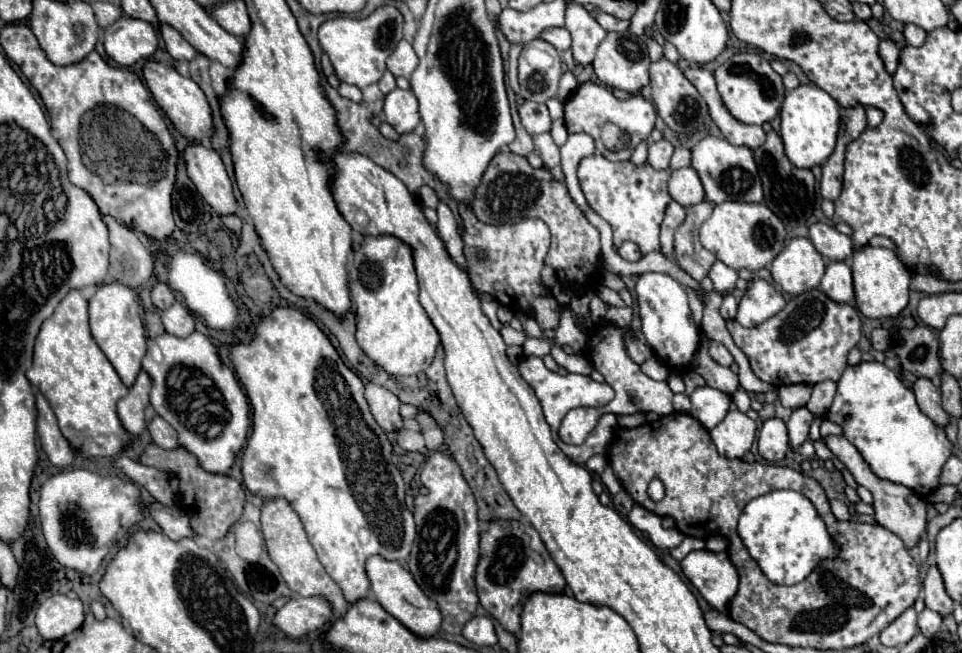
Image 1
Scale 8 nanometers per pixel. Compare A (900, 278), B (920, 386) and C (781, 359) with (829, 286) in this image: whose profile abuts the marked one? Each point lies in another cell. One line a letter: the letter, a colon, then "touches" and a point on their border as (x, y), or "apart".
A: touches (852, 282)
B: apart
C: touches (833, 298)

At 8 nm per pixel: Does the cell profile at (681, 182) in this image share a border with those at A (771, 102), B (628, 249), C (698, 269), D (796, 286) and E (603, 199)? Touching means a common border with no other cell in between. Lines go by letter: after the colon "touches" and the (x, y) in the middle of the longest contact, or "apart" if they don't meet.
A: apart
B: apart
C: touches (696, 203)
D: apart
E: touches (667, 185)

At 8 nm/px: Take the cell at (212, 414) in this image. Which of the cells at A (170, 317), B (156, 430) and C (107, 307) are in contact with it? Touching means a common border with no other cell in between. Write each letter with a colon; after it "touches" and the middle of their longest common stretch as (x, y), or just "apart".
A: touches (180, 336)
B: touches (173, 427)
C: touches (145, 353)

